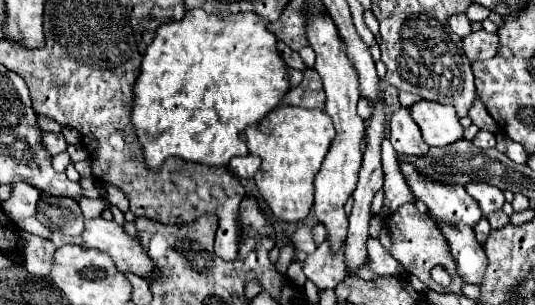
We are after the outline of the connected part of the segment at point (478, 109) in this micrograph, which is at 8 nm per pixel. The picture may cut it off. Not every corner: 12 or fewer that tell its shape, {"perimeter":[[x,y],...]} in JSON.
{"perimeter":[[475,99],[469,117],[479,129],[497,131],[485,105]]}

